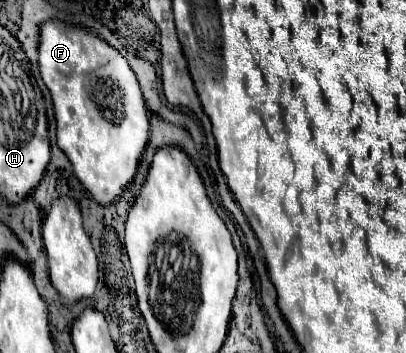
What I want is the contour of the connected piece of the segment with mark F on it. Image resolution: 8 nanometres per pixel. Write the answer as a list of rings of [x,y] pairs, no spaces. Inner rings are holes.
[[[58,20],[40,28],[40,74],[48,86],[56,112],[58,146],[68,156],[74,176],[92,198],[108,206],[136,176],[148,144],[150,110],[144,104],[138,80],[116,48],[98,36]],[[104,68],[108,74],[104,74]],[[94,76],[94,78],[92,78]],[[100,78],[112,78],[112,90],[98,88]]]

